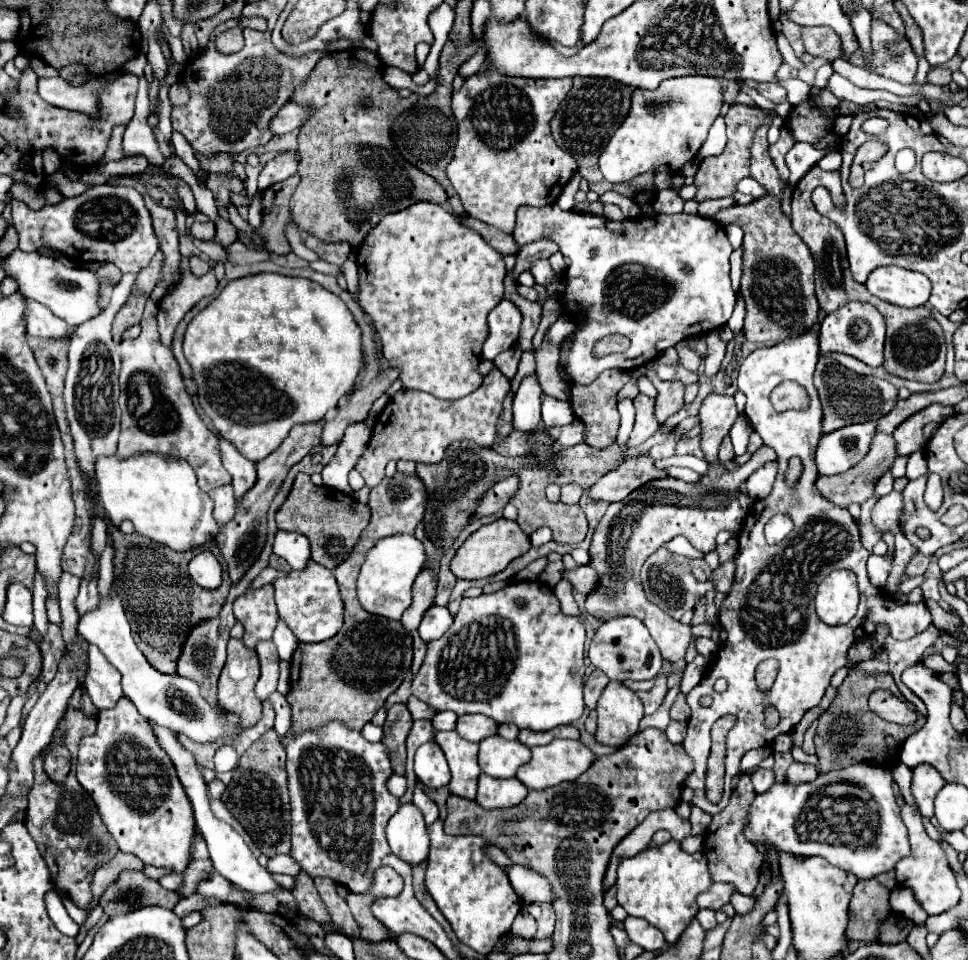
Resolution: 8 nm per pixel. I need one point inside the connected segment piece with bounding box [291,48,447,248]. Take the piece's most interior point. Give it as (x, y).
(351, 176)

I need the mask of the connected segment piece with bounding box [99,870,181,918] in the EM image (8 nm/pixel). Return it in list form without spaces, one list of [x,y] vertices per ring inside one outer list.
[[[125,870],[119,876],[117,884],[107,888],[99,904],[105,908],[105,916],[113,918],[131,912],[133,908],[153,906],[153,904],[163,908],[175,908],[179,900],[181,896],[177,892],[165,890],[159,882],[147,878],[143,872]]]

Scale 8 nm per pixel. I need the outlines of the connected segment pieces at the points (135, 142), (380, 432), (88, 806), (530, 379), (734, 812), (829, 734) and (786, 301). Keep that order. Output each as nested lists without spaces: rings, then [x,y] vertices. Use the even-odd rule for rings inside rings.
[[[145,76],[139,78],[139,92],[137,92],[137,106],[135,106],[135,116],[129,122],[127,130],[125,130],[125,138],[123,138],[123,148],[127,152],[135,152],[135,154],[143,154],[149,164],[161,164],[165,162],[165,158],[161,156],[159,148],[157,148],[157,140],[151,132],[151,126],[147,124],[147,116],[149,116],[149,82]]]
[[[493,368],[487,376],[483,376],[483,384],[473,394],[453,402],[439,400],[419,390],[401,388],[377,418],[369,446],[365,454],[357,460],[355,470],[365,478],[367,486],[373,488],[385,478],[385,466],[391,460],[439,464],[445,456],[445,450],[453,442],[461,440],[473,440],[481,448],[493,448],[503,398],[507,396],[509,390],[511,390],[509,380],[497,368]]]
[[[41,756],[33,760],[33,774],[35,784],[29,792],[25,826],[33,836],[33,840],[37,842],[39,852],[49,866],[49,872],[51,872],[51,860],[57,864],[57,872],[53,874],[55,886],[67,892],[77,906],[89,906],[93,900],[91,894],[93,874],[99,866],[109,862],[119,852],[119,846],[107,832],[93,798],[79,784],[69,786],[67,782],[53,782],[43,770]]]
[[[537,374],[525,376],[519,384],[519,390],[513,400],[513,426],[515,430],[529,432],[541,422],[541,396]]]
[[[743,774],[739,780],[737,790],[731,794],[731,800],[725,810],[713,816],[713,822],[709,824],[705,832],[705,842],[703,842],[703,854],[707,858],[707,866],[711,872],[713,882],[725,882],[735,886],[737,892],[751,896],[755,892],[755,886],[759,882],[759,868],[763,864],[763,854],[759,854],[753,844],[741,836],[741,824],[745,824],[745,808],[749,808],[749,800],[753,800],[755,790],[751,784],[751,776]]]
[[[857,668],[849,670],[849,676],[839,686],[833,704],[819,718],[819,726],[817,726],[817,734],[815,734],[819,774],[827,774],[831,770],[847,768],[847,766],[859,764],[859,762],[867,762],[871,766],[881,766],[887,770],[893,770],[893,766],[899,764],[899,750],[901,750],[903,742],[909,738],[909,734],[915,734],[917,730],[921,730],[921,726],[925,724],[925,716],[917,714],[919,720],[913,726],[901,726],[901,724],[893,724],[893,722],[879,718],[867,706],[869,694],[879,690],[879,688],[889,690],[897,698],[903,700],[903,694],[895,686],[895,680],[891,674],[865,674],[865,672],[859,672]],[[885,734],[891,734],[895,738],[895,748],[887,746]]]
[[[767,194],[747,206],[723,208],[717,214],[721,226],[737,224],[745,228],[745,256],[743,256],[743,280],[741,294],[747,304],[745,316],[745,338],[763,344],[763,342],[781,342],[789,336],[797,336],[805,324],[817,320],[819,304],[815,296],[815,262],[805,246],[805,242],[793,232],[791,222],[783,216],[781,204],[773,194]]]

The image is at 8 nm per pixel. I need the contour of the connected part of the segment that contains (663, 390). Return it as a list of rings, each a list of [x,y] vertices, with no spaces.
[[[649,362],[649,374],[647,378],[655,384],[655,388],[659,390],[657,396],[657,406],[655,406],[655,416],[659,420],[659,424],[663,424],[671,414],[677,414],[683,408],[683,384],[681,382],[663,382],[655,376],[653,372],[653,364]]]

